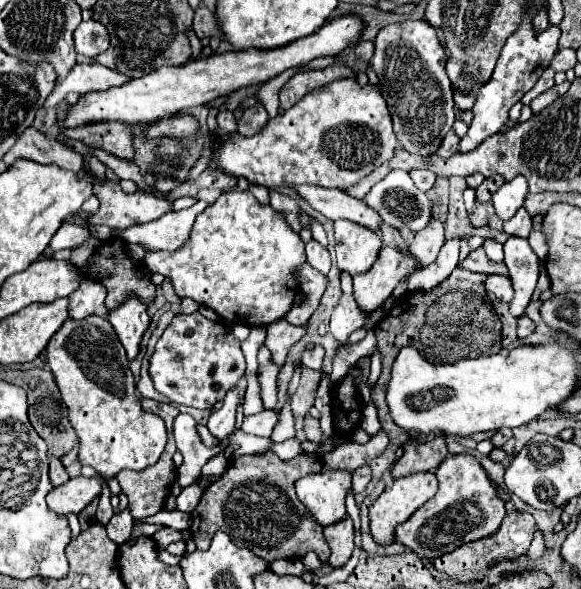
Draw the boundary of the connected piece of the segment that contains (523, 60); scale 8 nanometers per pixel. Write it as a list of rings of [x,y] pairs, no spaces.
[[[528,21],[528,27],[518,29],[512,37],[508,37],[508,41],[500,53],[500,61],[496,63],[496,69],[494,69],[488,85],[484,85],[484,89],[480,91],[480,97],[476,99],[476,105],[472,109],[474,121],[472,121],[466,137],[460,139],[458,153],[468,153],[468,151],[476,149],[486,137],[490,137],[492,133],[498,133],[500,127],[506,125],[510,107],[516,101],[520,101],[526,91],[532,89],[532,85],[538,81],[540,73],[550,65],[554,53],[558,51],[560,37],[559,26],[549,26],[544,33],[534,35],[530,21]]]

